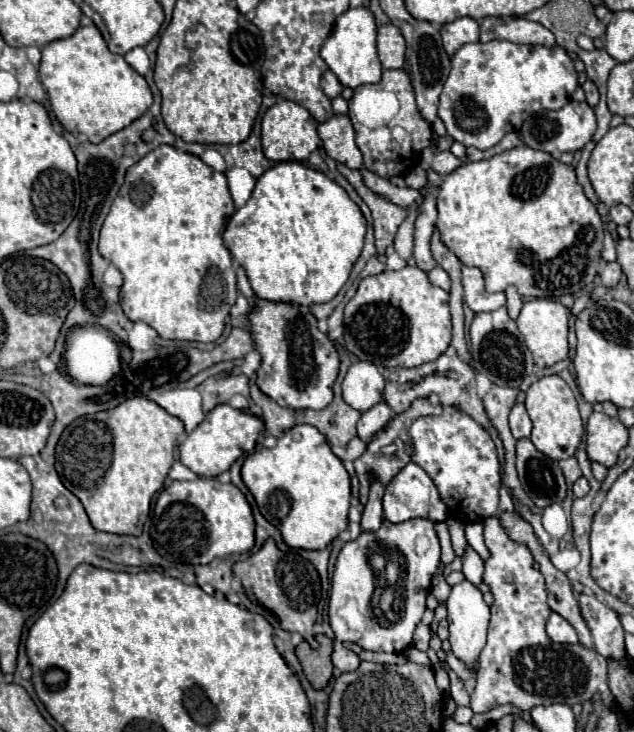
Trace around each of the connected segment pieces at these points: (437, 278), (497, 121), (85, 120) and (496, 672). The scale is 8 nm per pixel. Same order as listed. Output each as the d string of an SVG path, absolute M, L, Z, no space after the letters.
M438 265L428 271L428 279L430 279L432 285L436 285L436 287L440 287L444 291L450 289L450 277L448 277L448 273L442 267L438 267Z
M490 41L490 43L468 43L456 51L452 57L452 71L444 83L438 117L444 121L448 135L462 143L474 145L478 149L494 147L506 133L516 131L524 119L542 109L560 109L566 105L578 87L578 75L572 59L562 47L546 49L540 45L514 45L510 41Z
M94 25L80 27L74 35L48 43L42 49L42 61L40 61L38 71L40 71L42 85L48 91L52 111L54 111L56 119L62 123L62 127L74 135L86 135L88 141L94 141L94 143L98 143L98 141L106 139L110 133L116 133L118 129L124 129L126 125L130 125L130 121L134 121L142 113L146 113L146 109L150 107L150 101L152 101L152 91L150 91L146 79L142 75L138 75L124 61L122 55L110 53L106 41L102 39L100 31Z
M490 517L484 521L484 541L490 549L492 557L484 563L484 583L490 585L490 591L494 595L494 605L490 607L492 619L488 627L488 641L478 657L478 681L476 689L470 695L470 709L474 713L486 713L498 705L512 703L520 707L522 711L530 711L534 705L550 705L550 703L584 703L590 701L596 691L602 693L604 701L610 703L610 691L606 689L606 677L608 677L608 661L596 653L594 649L588 649L580 643L576 645L560 645L550 641L546 635L546 617L552 613L546 605L546 589L544 589L544 577L538 569L534 569L534 559L530 557L530 551L526 545L514 545L506 537L506 531L502 529L498 517Z

